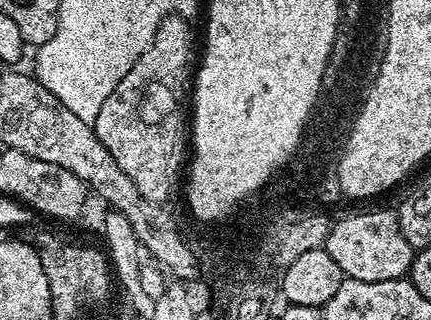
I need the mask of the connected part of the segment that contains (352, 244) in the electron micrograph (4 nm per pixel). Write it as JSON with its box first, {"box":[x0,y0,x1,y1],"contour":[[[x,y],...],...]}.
{"box":[323,208,415,283],"contour":[[[392,208],[353,213],[342,221],[334,220],[323,248],[331,255],[331,259],[335,259],[335,263],[339,263],[346,278],[363,279],[367,283],[402,280],[408,274],[415,252],[411,243],[403,239],[397,214]]]}

